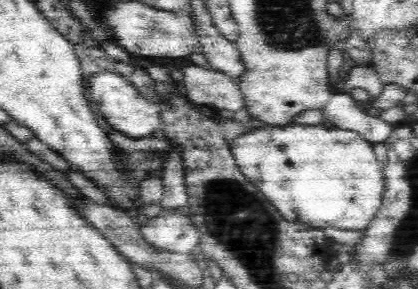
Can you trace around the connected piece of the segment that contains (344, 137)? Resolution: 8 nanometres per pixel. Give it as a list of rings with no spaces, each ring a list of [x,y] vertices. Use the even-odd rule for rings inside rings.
[[[267,126],[257,128],[251,134],[241,133],[231,142],[231,152],[243,175],[258,188],[258,192],[273,202],[287,220],[305,222],[313,228],[332,226],[361,230],[375,218],[383,198],[382,165],[375,157],[373,145],[358,132],[335,126]]]

